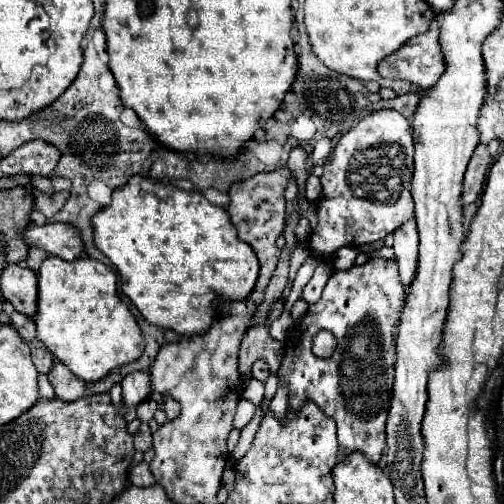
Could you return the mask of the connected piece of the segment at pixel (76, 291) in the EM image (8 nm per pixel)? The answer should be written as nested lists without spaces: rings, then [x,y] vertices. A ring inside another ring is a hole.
[[[48,256],[38,270],[36,334],[38,340],[82,380],[100,380],[106,372],[136,360],[144,350],[142,332],[116,292],[116,274],[92,258],[66,262]]]

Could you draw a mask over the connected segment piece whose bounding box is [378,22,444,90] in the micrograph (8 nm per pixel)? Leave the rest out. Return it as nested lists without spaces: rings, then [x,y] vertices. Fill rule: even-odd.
[[[430,26],[430,32],[410,38],[400,50],[386,56],[378,64],[378,74],[382,78],[402,78],[428,90],[442,76],[442,52],[438,44],[438,26]]]

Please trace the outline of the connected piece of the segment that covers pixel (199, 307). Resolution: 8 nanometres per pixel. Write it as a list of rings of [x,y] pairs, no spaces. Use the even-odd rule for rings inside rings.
[[[132,176],[112,192],[112,202],[92,216],[94,244],[110,258],[120,272],[122,292],[140,314],[154,326],[176,330],[182,336],[196,336],[208,330],[216,318],[216,300],[240,300],[250,294],[258,278],[258,258],[246,242],[238,240],[228,212],[204,198],[198,190],[180,190],[154,178]]]

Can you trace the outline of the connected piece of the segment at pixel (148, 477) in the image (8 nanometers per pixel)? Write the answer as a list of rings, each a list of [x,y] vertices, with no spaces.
[[[140,462],[132,468],[130,472],[130,482],[134,486],[152,486],[154,484],[154,478],[152,478],[152,472],[148,470],[148,464],[146,462]]]

